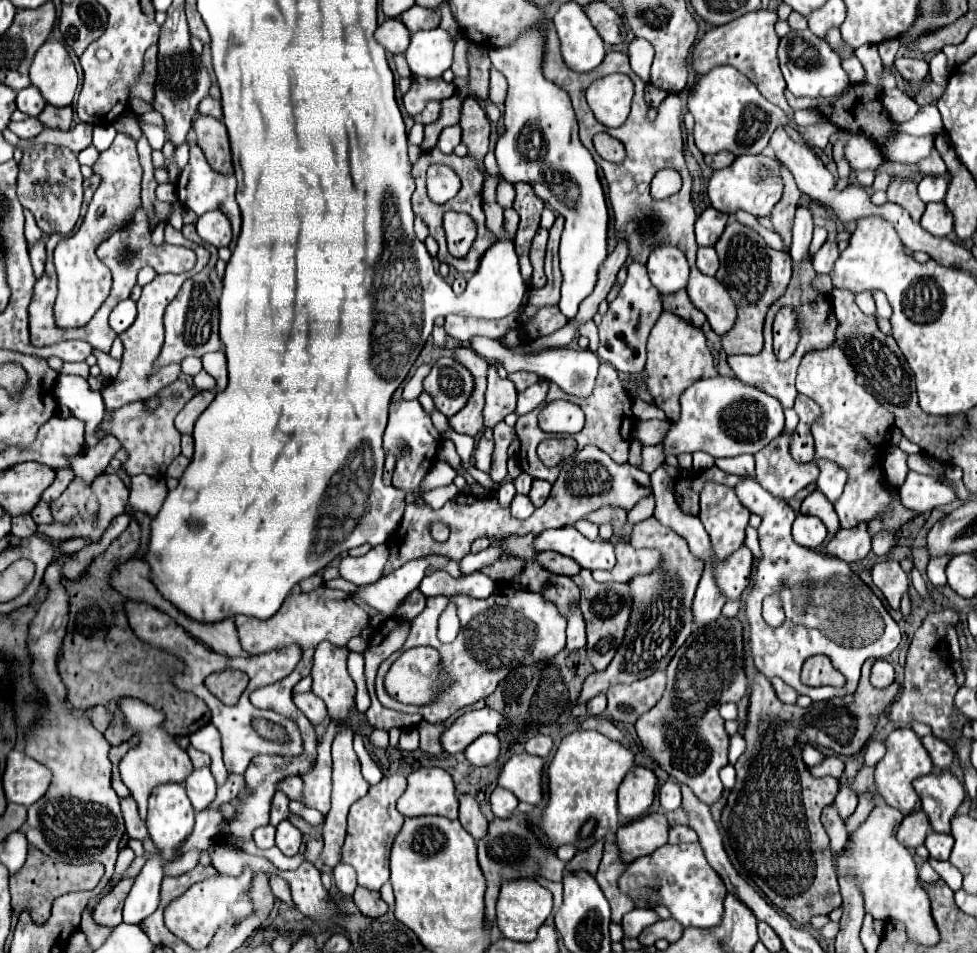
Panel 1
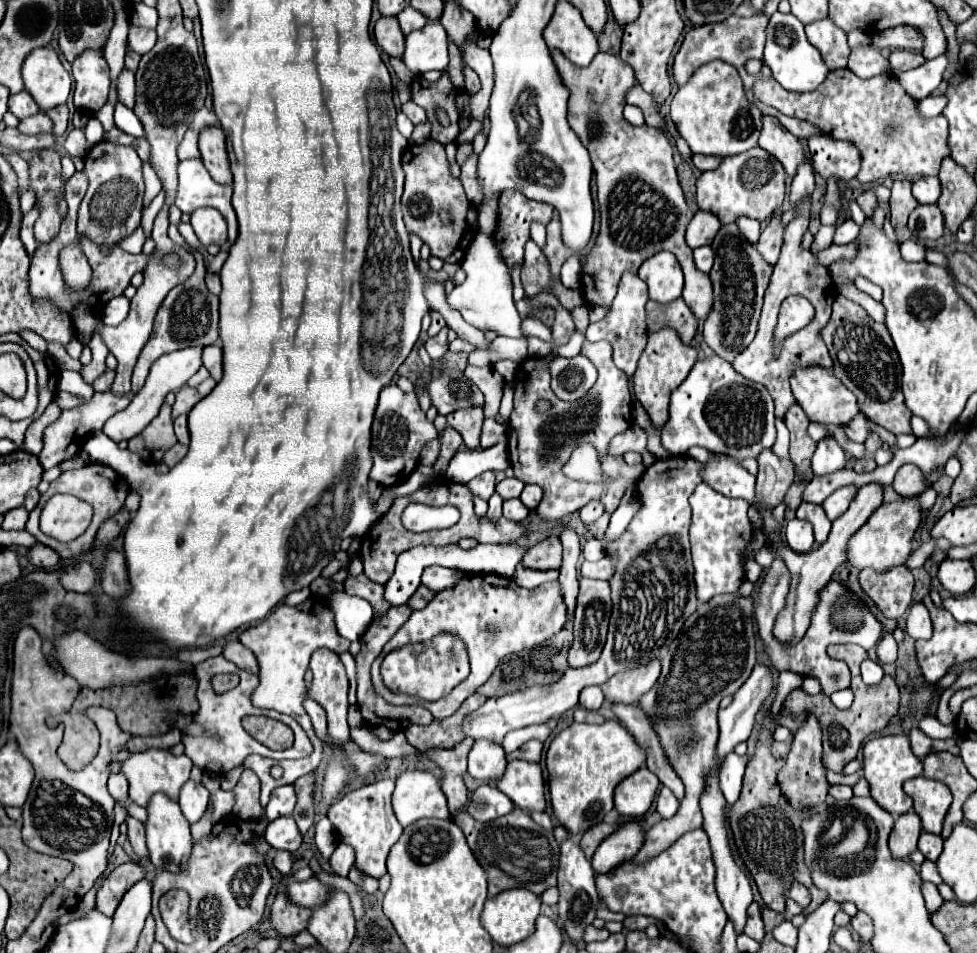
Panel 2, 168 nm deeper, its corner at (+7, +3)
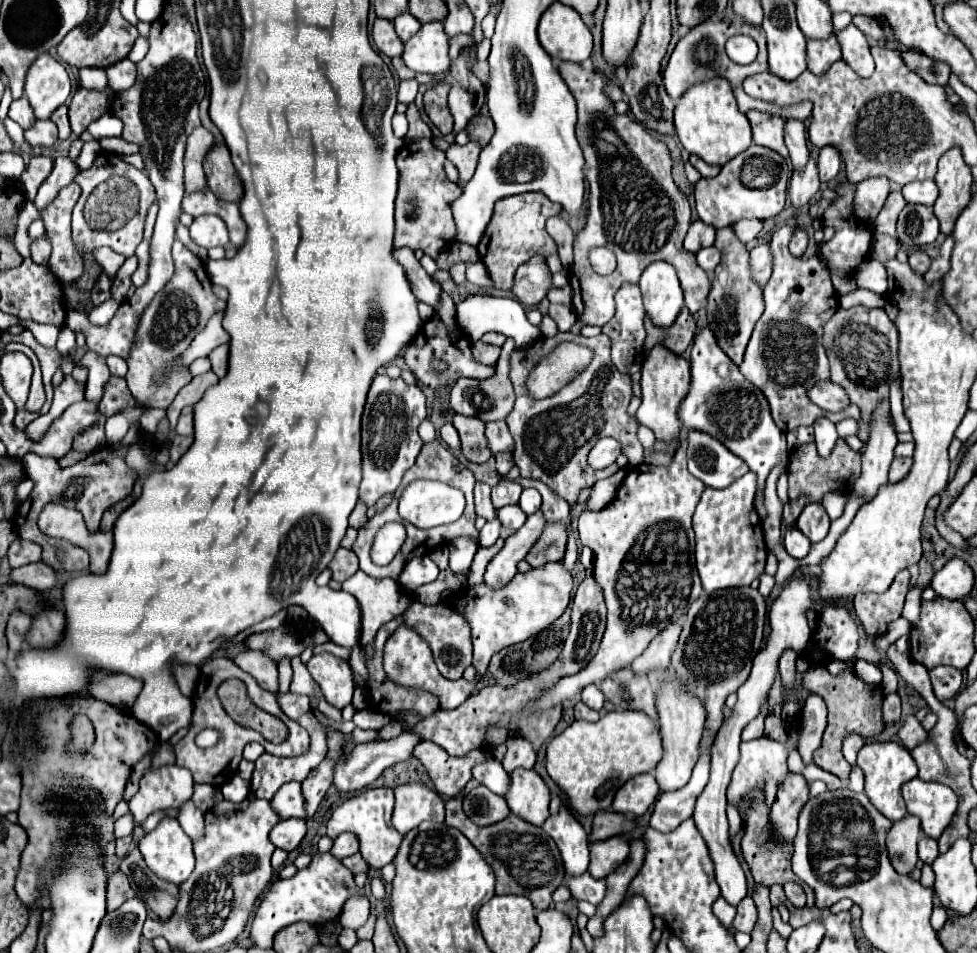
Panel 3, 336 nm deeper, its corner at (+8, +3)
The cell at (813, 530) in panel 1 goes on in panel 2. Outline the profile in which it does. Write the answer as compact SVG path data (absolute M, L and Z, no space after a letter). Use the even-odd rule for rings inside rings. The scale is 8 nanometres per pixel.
M793 518L787 522L787 528L785 528L785 540L787 540L787 546L793 550L793 552L809 552L813 550L813 528L807 520L799 520L799 518Z

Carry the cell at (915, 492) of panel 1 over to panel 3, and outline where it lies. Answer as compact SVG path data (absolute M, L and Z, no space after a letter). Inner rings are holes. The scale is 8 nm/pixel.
M894 458L892 466L890 466L890 482L896 484L900 480L904 480L908 476L912 468L912 458Z

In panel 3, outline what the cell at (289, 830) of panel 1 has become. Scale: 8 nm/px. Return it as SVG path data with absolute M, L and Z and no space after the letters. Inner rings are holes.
M288 818L276 824L276 828L270 832L270 842L276 848L292 852L298 848L304 834L306 834L306 822L300 818Z

